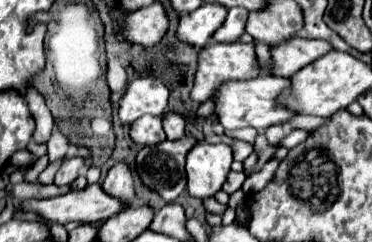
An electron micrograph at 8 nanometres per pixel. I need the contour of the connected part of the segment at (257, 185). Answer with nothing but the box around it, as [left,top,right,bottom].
[242,159,280,195]

